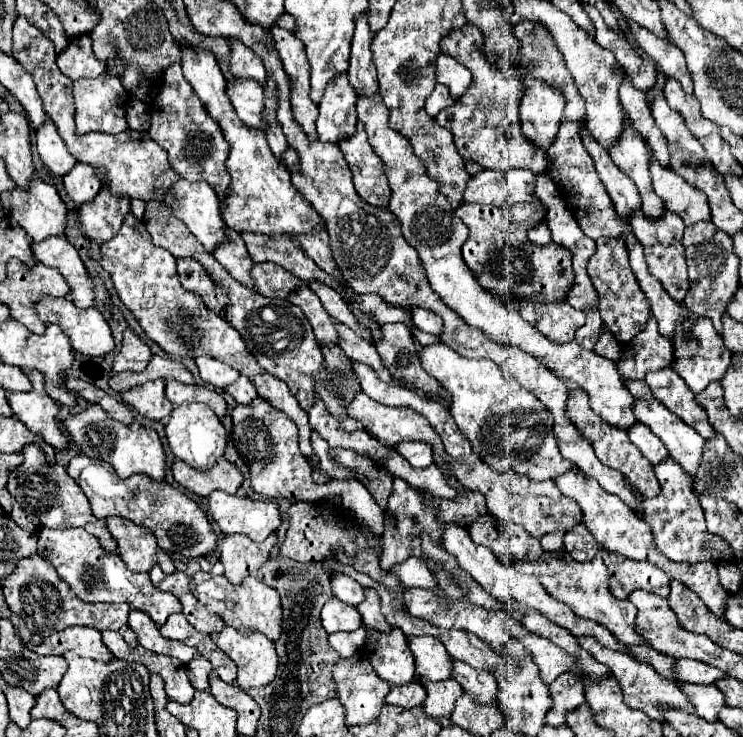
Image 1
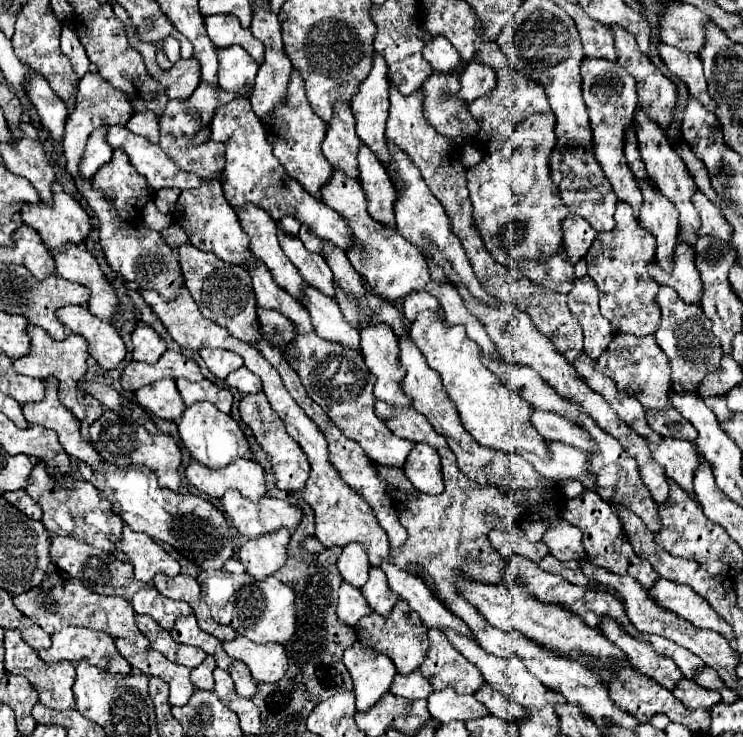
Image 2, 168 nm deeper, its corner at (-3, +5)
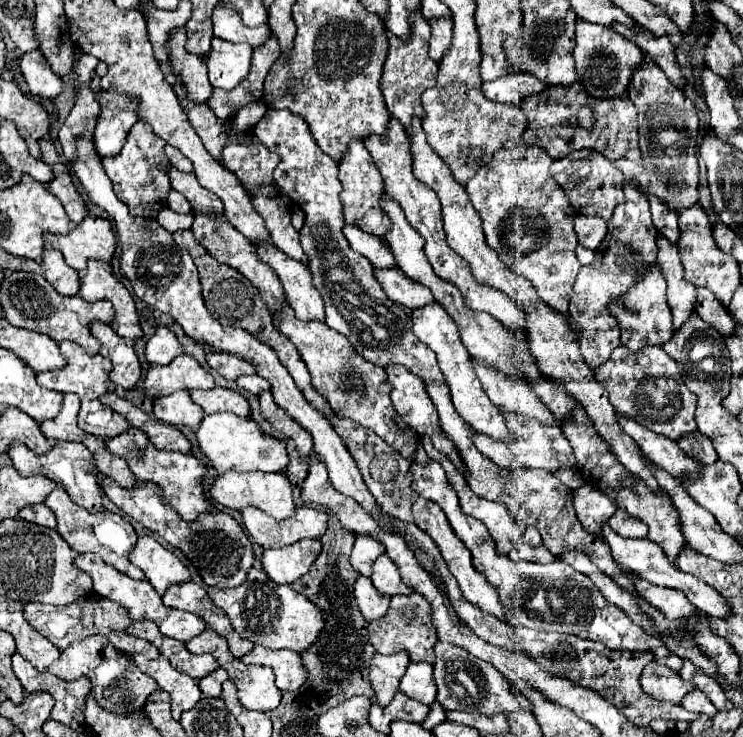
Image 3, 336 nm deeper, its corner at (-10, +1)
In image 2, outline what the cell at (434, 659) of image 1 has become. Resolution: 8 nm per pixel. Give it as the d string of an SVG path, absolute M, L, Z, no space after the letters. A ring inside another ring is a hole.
M428 631L430 649L420 665L420 673L432 683L434 689L454 687L460 693L472 693L480 683L484 683L482 673L464 655L460 655L448 639L436 631Z

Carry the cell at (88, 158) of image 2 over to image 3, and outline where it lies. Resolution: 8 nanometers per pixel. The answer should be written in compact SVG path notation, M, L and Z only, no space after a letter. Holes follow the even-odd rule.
M101 91L97 95L101 105L101 117L95 127L95 149L101 157L115 155L121 151L129 129L139 121L137 107L139 99L127 95L115 95Z

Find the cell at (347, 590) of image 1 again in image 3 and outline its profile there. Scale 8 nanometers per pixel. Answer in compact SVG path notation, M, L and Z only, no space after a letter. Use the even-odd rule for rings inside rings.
M357 535L351 553L351 565L355 567L357 573L371 577L371 565L383 551L385 551L383 543L379 543L371 535Z

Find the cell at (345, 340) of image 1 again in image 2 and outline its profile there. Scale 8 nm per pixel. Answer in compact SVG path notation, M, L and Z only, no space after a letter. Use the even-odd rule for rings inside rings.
M308 285L308 313L312 315L312 325L322 339L340 343L342 347L360 351L360 333L344 319L336 301L328 299L320 291Z

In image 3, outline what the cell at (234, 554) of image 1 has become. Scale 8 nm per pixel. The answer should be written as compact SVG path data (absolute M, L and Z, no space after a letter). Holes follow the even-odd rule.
M301 539L291 547L267 549L263 553L263 569L275 583L293 583L303 577L321 553L319 539Z

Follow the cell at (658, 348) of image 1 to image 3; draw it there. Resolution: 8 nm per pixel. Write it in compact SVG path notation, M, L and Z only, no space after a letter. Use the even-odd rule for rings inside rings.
M619 345L611 353L609 361L597 367L595 377L609 393L609 401L619 415L637 419L653 433L677 441L697 431L695 395L683 385L679 365L660 346L647 347L647 351L639 351L639 355L635 355L627 351L627 347Z

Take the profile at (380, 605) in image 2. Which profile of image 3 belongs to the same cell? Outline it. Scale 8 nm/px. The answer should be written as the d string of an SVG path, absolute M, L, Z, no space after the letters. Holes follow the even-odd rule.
M387 553L379 555L379 559L373 563L373 575L371 575L373 585L377 587L379 593L383 595L399 595L399 593L411 593L411 587L407 587L401 581L397 565L389 559Z

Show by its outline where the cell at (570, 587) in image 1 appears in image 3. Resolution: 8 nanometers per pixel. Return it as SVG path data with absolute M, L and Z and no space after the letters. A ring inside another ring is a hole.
M651 661L641 673L641 687L653 699L681 703L681 699L695 689L695 683L687 683L669 667Z

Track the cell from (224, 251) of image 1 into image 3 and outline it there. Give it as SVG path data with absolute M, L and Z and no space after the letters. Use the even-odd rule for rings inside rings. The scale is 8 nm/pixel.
M287 303L283 305L283 311L279 313L279 317L273 317L273 321L275 321L275 327L281 331L281 335L285 335L297 347L311 375L313 389L327 399L327 403L337 415L343 415L359 423L361 427L371 429L387 445L399 451L405 459L411 461L415 457L419 435L411 431L411 427L403 423L399 413L393 409L389 391L387 391L387 373L381 367L375 367L367 359L363 359L359 353L355 353L355 349L347 343L347 339L339 335L337 331L331 331L331 327L327 327L325 323L297 319Z

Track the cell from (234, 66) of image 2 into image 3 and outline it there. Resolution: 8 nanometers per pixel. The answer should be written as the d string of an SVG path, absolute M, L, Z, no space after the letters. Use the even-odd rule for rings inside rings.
M213 37L211 51L203 57L209 71L209 83L213 87L231 91L245 79L247 69L251 65L251 53L251 45L235 45Z

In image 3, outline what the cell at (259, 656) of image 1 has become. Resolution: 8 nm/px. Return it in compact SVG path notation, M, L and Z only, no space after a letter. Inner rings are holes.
M255 647L249 655L241 657L241 661L247 665L271 667L281 691L297 691L307 681L307 669L301 663L301 655L295 651L273 651L267 647Z

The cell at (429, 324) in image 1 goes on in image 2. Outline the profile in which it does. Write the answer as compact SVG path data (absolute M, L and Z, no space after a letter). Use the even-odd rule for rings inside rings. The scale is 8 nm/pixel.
M416 293L416 295L408 295L408 299L404 299L404 317L414 323L418 313L424 311L440 311L440 303L436 299L432 299L432 295L424 295L424 293Z

